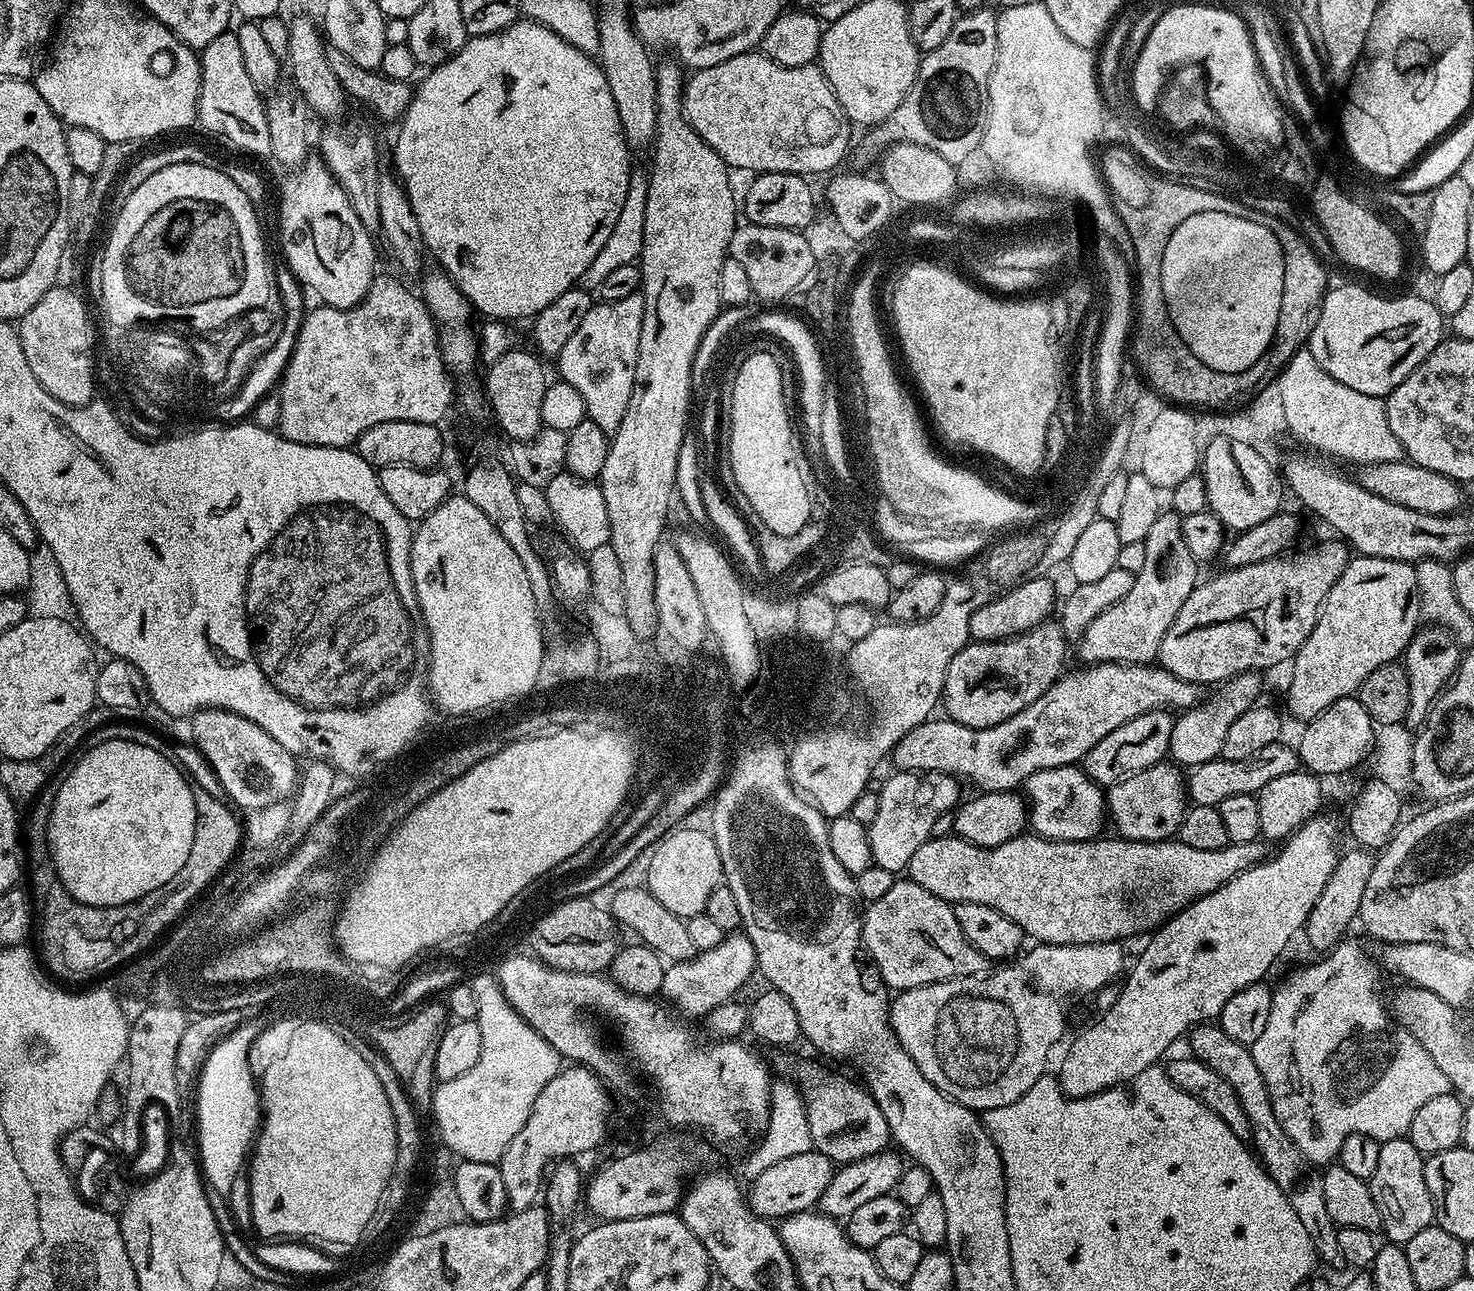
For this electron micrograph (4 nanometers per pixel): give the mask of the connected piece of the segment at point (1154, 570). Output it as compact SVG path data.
M1171 510L1161 511L1158 522L1150 529L1150 534L1146 534L1144 545L1146 546L1146 563L1142 570L1134 575L1134 586L1130 586L1126 598L1122 602L1114 602L1110 610L1102 610L1090 626L1080 636L1078 647L1080 647L1080 656L1085 665L1090 664L1112 664L1119 662L1121 664L1147 664L1155 661L1160 655L1160 643L1170 630L1178 610L1182 610L1182 602L1190 598L1192 591L1196 589L1198 577L1196 577L1196 568L1198 562L1190 550L1186 550L1186 542L1182 538L1181 517L1177 516Z

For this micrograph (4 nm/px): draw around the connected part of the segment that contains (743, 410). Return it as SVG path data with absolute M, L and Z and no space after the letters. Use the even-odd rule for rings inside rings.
M768 350L750 354L742 362L741 368L737 371L737 376L732 381L734 384L734 410L730 410L732 427L728 433L728 439L730 440L730 462L732 463L730 476L734 481L735 487L746 496L750 505L757 512L758 518L762 518L762 522L766 522L766 526L770 530L774 530L774 534L794 535L798 534L798 530L802 530L811 520L811 494L809 492L810 482L808 482L808 462L810 466L810 460L804 457L804 452L800 449L799 442L796 441L796 432L792 429L791 418L788 417L788 404L784 401L784 372L780 369L780 364L775 358L776 356Z

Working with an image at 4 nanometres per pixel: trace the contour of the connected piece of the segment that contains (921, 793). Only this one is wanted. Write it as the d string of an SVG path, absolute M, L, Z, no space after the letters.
M895 771L878 790L878 816L868 826L873 863L894 874L905 871L919 846L931 839L934 822L959 805L960 787L959 779L945 772Z

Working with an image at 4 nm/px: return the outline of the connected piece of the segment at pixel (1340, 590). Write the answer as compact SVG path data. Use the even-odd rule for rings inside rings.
M1353 555L1346 570L1334 582L1330 594L1324 599L1320 617L1306 642L1296 651L1291 661L1292 677L1288 680L1288 708L1300 722L1313 720L1326 706L1347 696L1356 696L1362 682L1378 666L1399 661L1408 643L1421 627L1420 595L1416 581L1416 569L1407 560L1387 560L1373 556Z

